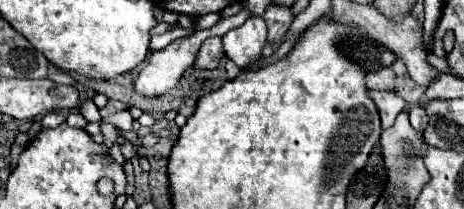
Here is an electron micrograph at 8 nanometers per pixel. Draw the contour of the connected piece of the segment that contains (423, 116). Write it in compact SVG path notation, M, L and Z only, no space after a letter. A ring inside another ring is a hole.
M413 105L409 111L409 120L413 128L418 132L423 132L428 123L428 116L421 106Z

